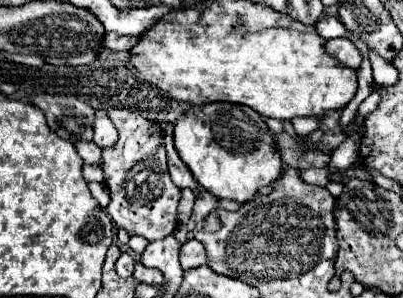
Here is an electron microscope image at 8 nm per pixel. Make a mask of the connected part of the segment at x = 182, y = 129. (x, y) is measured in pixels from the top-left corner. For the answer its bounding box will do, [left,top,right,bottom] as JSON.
[175,103,283,203]

